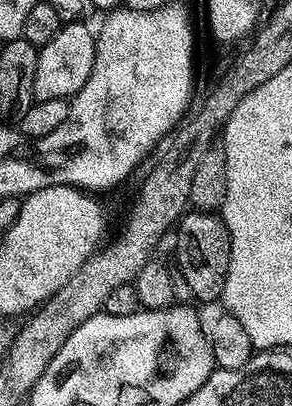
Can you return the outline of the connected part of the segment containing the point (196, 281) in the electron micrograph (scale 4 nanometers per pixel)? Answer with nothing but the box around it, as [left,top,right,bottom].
[176,209,230,304]

